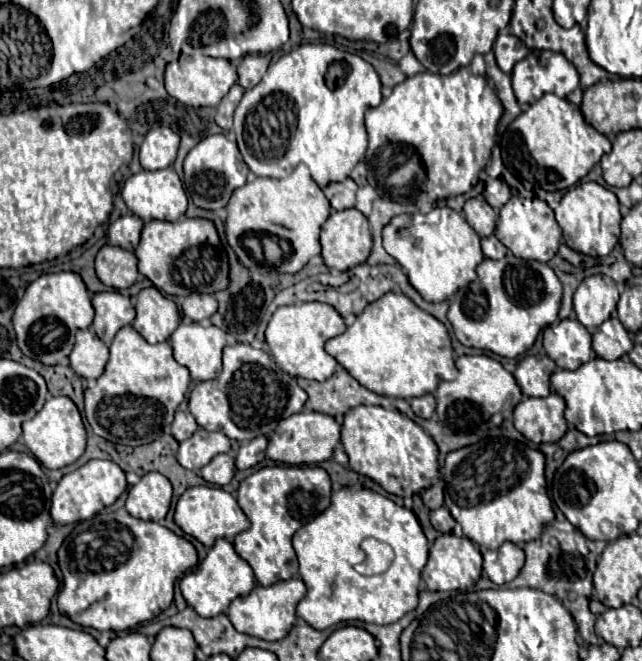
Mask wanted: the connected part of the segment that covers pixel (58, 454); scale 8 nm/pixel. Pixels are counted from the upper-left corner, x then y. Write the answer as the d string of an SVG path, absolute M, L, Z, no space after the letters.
M67 396L49 398L35 418L23 424L23 440L31 454L49 470L73 464L85 452L85 426L73 400Z

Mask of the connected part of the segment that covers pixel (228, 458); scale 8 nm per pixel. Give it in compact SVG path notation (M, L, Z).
M219 454L207 466L201 468L201 478L209 484L219 484L219 486L229 484L233 474L235 474L235 460L231 454Z

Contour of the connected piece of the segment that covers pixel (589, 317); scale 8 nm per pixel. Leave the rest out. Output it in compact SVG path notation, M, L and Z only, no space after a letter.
M603 274L585 278L573 294L573 310L577 320L591 332L611 316L617 302L617 286L609 276Z

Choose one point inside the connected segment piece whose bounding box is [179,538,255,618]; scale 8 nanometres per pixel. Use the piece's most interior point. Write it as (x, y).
(223, 576)

